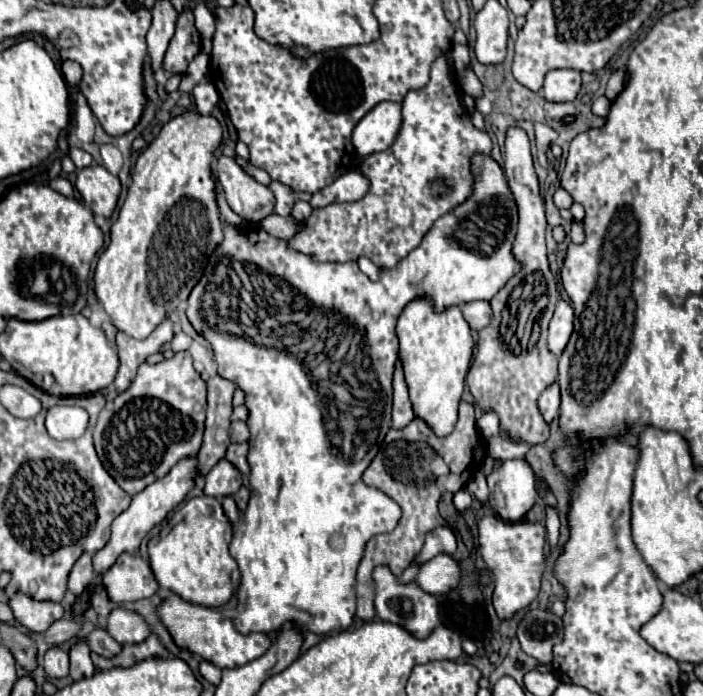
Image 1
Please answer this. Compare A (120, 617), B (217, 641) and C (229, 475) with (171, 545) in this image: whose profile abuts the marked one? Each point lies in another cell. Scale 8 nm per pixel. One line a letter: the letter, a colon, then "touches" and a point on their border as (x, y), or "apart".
A: apart
B: touches (194, 603)
C: touches (212, 496)

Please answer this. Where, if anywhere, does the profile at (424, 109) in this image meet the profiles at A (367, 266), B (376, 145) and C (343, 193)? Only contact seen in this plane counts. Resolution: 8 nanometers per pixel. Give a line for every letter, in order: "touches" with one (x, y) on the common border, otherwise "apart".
A: touches (368, 259)
B: touches (393, 141)
C: touches (350, 201)

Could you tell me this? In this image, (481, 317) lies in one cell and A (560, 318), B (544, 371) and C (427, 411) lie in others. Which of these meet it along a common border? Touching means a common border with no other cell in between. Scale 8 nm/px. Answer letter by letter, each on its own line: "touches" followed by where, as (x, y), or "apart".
A: apart
B: touches (491, 317)
C: touches (465, 319)

